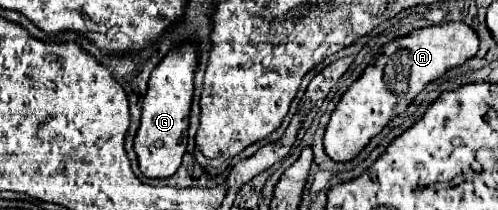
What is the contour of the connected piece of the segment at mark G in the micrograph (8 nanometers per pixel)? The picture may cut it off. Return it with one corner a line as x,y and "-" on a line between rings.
184,44
170,52
162,64
150,76
148,94
142,104
142,120
140,128
134,136
134,150
138,156
140,170
146,178
168,178
172,176
182,162
186,152
186,130
188,130
188,114
194,94
194,72
196,72
196,46

